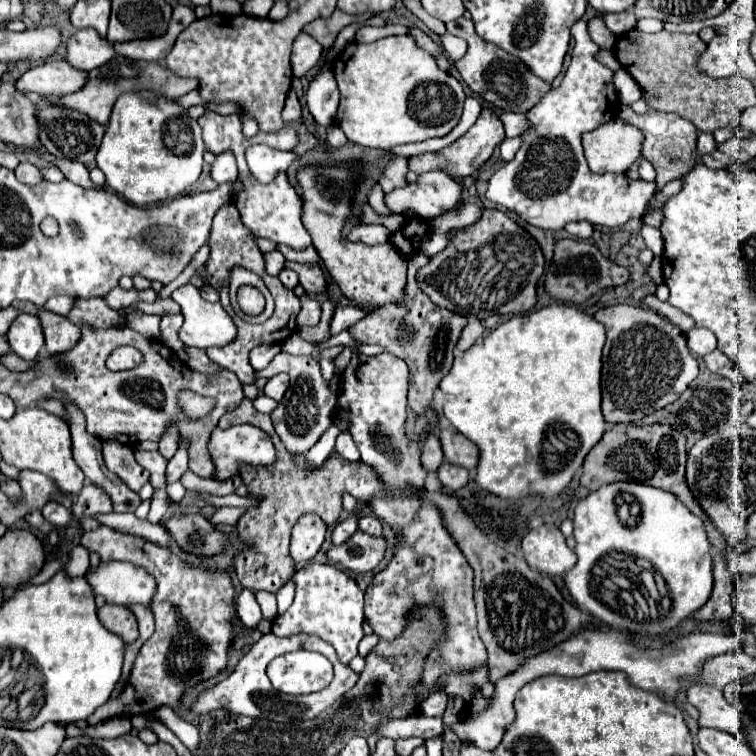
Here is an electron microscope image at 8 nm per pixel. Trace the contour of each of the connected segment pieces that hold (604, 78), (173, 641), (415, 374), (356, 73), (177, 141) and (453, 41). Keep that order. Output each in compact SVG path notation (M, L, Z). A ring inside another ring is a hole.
M579 19L571 27L571 35L575 39L575 49L563 83L527 113L531 129L521 133L523 145L515 159L505 163L489 179L485 197L541 229L557 231L571 221L589 221L615 229L643 215L657 185L655 181L633 181L623 173L599 175L587 167L581 135L613 119L621 103L613 87L613 71L595 59L599 47L591 41L585 19Z
M105 525L97 527L95 531L83 531L81 545L89 551L97 551L101 561L133 561L135 565L145 567L157 579L157 595L153 599L155 633L141 647L125 691L117 699L109 699L105 705L101 705L87 719L89 725L97 725L117 715L143 715L153 711L157 705L179 707L179 697L183 695L185 687L191 687L201 679L211 679L227 667L227 649L235 635L235 589L227 573L209 573L187 567L179 561L179 557L169 553L169 549L119 533Z
M417 271L407 273L409 279L405 299L401 303L393 303L369 313L355 323L349 333L353 339L365 345L383 345L389 353L401 357L409 365L409 407L417 413L417 417L421 417L429 411L435 389L453 365L453 347L457 345L467 319L431 303L431 299L417 287L415 273Z
M391 35L373 43L351 43L335 57L335 79L341 91L337 127L341 127L349 141L373 149L391 149L401 143L417 143L447 135L459 123L465 101L461 83L453 75L441 71L435 59L415 45L411 35ZM437 85L447 85L457 99L451 119L439 125L421 123L421 109L439 93Z
M151 91L123 93L97 151L97 167L105 173L111 191L137 207L147 207L173 199L193 185L201 175L203 153L205 145L197 121L175 99Z
M451 33L441 35L441 43L443 43L443 49L445 49L447 57L449 57L453 63L459 61L459 59L465 55L465 51L467 51L467 43L465 43L461 37L455 37L455 35L451 35Z

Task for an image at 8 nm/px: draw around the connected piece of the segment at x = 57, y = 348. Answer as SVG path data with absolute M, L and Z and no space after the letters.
M41 309L39 319L41 319L41 325L43 325L43 333L45 333L47 355L67 351L81 337L79 325L73 325L67 317L61 317L61 315L55 315L55 313Z

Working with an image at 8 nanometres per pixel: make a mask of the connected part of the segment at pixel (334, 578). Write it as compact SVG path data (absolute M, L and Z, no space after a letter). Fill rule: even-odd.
M309 563L293 577L295 601L285 615L273 621L271 631L277 637L289 637L295 633L315 633L323 641L331 643L341 663L349 663L357 655L357 645L363 637L363 591L347 573L333 565Z

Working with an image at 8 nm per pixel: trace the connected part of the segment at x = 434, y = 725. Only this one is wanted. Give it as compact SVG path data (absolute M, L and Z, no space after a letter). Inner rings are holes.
M415 715L415 717L409 717L409 719L389 721L389 723L385 723L385 725L379 725L379 729L375 731L375 735L371 735L371 737L367 739L370 754L373 753L377 741L379 741L381 737L389 737L389 731L391 731L391 739L418 737L424 741L433 737L442 737L444 734L441 717Z

